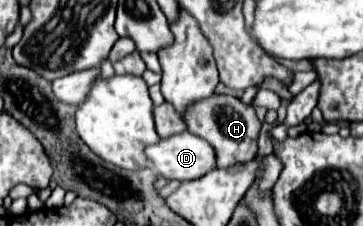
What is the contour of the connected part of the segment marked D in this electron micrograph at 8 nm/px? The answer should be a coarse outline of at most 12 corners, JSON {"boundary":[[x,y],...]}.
{"boundary":[[184,131],[144,149],[166,181],[214,169],[210,143]]}

